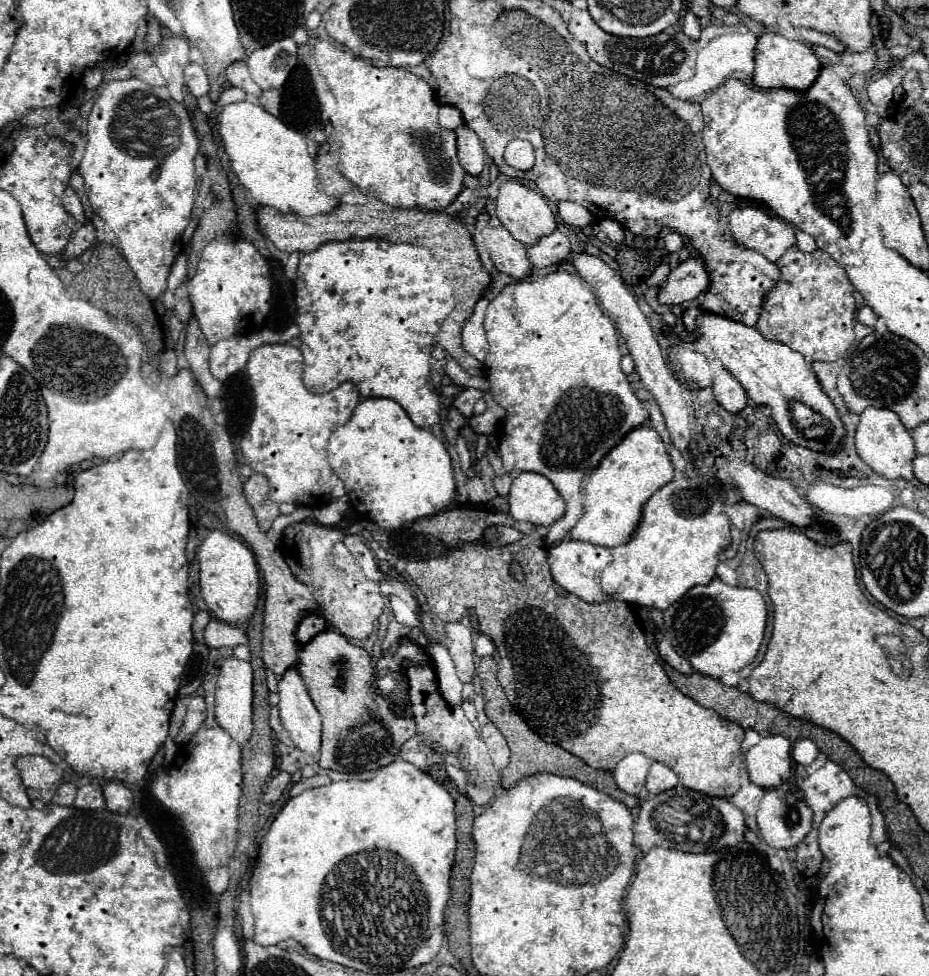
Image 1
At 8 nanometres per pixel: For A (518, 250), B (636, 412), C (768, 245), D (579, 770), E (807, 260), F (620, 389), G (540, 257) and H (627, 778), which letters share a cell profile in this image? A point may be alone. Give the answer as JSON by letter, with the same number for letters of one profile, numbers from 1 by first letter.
{"A":1,"B":2,"C":3,"D":4,"E":5,"F":2,"G":6,"H":7}

